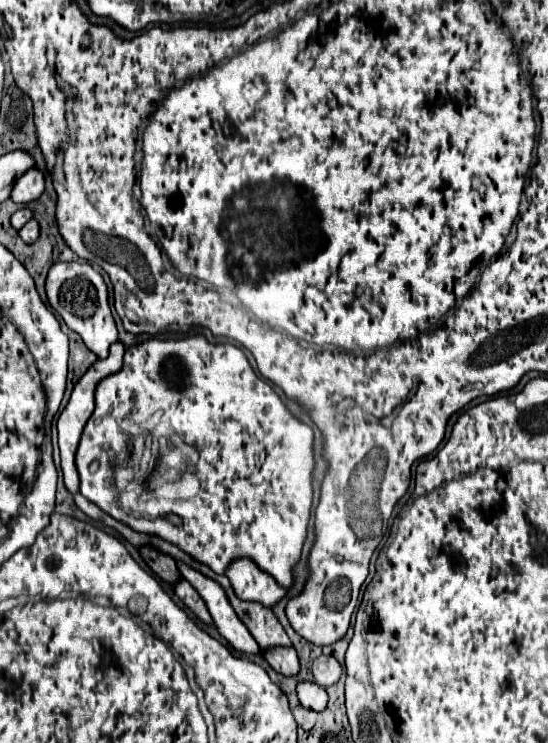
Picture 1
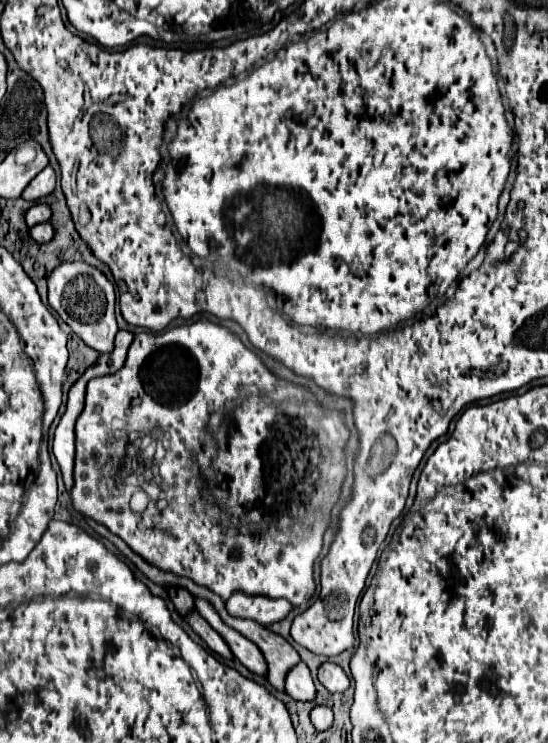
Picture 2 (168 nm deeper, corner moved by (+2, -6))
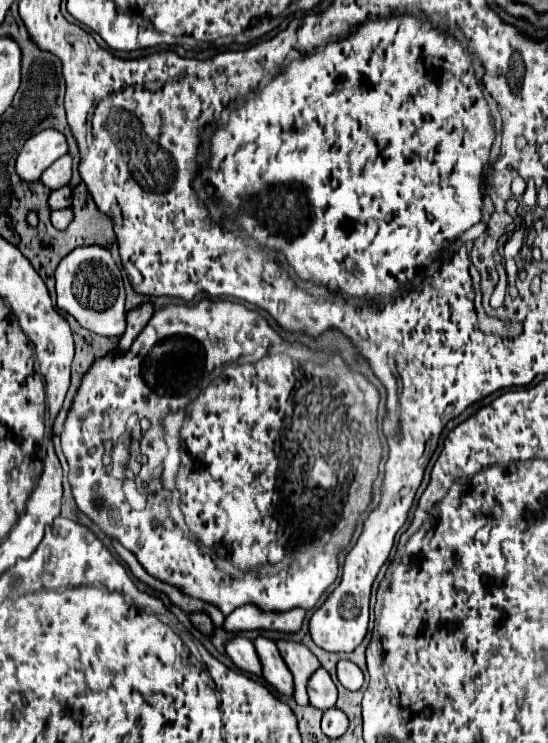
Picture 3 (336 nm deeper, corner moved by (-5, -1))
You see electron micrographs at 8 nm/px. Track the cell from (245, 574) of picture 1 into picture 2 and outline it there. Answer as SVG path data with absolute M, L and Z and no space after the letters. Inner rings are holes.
M233 595L227 603L227 611L239 619L253 619L259 625L271 625L283 621L291 613L289 601L277 601L269 597L247 597L247 595Z

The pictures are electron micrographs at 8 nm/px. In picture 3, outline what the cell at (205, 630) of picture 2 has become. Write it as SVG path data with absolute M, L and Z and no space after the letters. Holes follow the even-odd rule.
M236 636L232 640L226 642L226 654L230 656L230 660L240 668L240 670L246 670L250 674L256 674L260 676L262 670L260 670L260 660L256 656L256 650L254 650L254 644L244 638L244 636Z

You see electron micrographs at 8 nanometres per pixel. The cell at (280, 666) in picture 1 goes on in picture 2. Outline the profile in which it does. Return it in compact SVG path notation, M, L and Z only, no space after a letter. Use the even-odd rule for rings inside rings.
M305 663L295 665L287 673L285 687L287 687L287 695L293 697L295 701L313 701L315 695L317 695L311 671L309 671L309 667Z

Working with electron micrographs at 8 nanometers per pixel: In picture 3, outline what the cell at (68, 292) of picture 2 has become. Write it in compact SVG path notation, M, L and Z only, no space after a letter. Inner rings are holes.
M80 246L72 250L56 268L58 308L72 314L78 324L100 336L122 336L126 328L122 272L110 252L100 246Z

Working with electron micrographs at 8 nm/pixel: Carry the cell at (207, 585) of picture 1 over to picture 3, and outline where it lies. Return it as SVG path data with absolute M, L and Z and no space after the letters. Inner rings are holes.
M258 636L254 640L256 654L262 662L262 676L268 684L272 684L278 692L292 696L292 674L288 666L284 666L284 660L276 648L276 644L264 636Z

